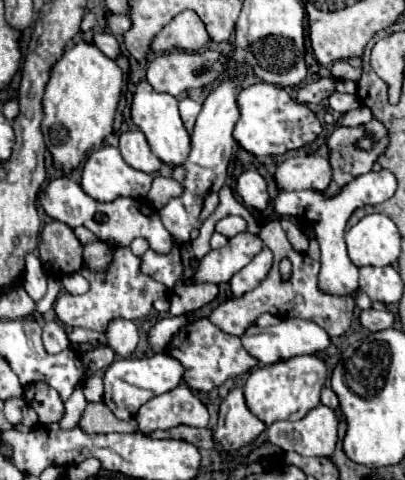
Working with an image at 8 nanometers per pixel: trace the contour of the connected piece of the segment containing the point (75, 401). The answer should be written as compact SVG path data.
M79 385L79 387L75 387L73 395L65 401L65 415L63 415L63 419L59 421L61 427L65 427L65 429L75 427L75 425L79 423L83 411L85 411L85 407L87 407L87 399L83 397L81 385Z

